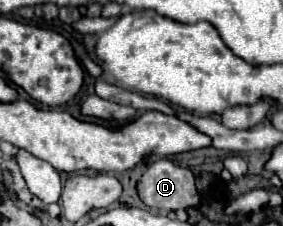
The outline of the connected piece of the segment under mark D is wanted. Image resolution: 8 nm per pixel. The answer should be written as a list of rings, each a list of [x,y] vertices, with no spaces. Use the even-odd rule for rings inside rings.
[[[167,158],[153,162],[145,170],[137,190],[149,208],[179,210],[199,204],[199,194],[191,170],[175,166]]]

